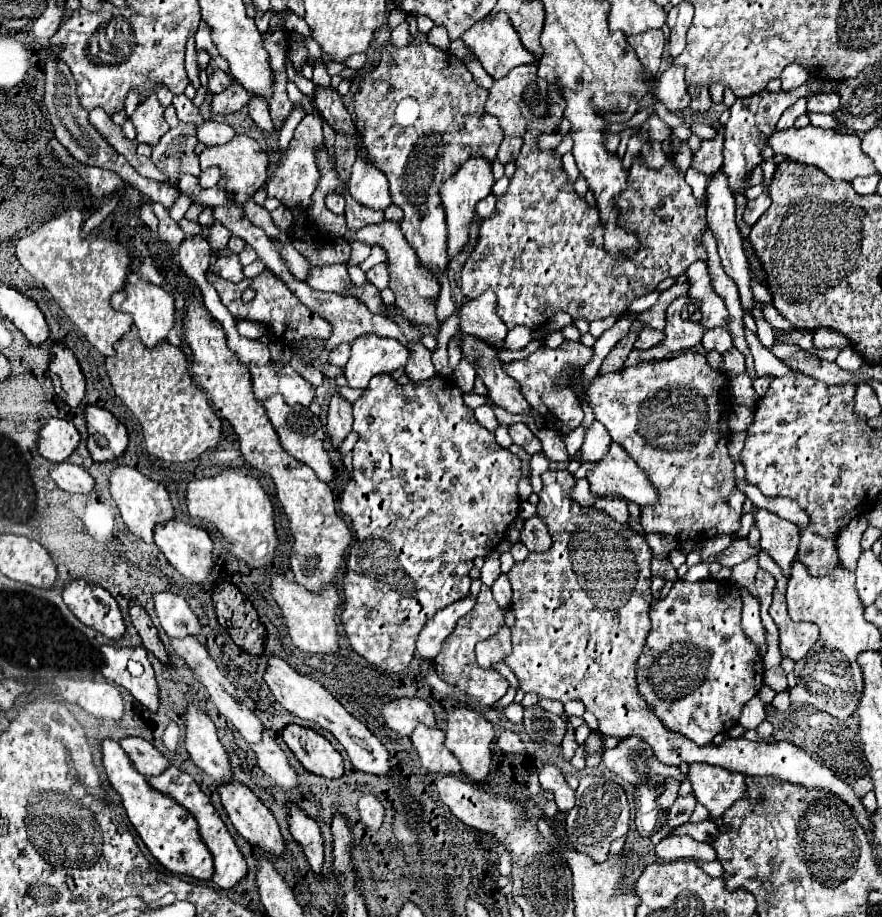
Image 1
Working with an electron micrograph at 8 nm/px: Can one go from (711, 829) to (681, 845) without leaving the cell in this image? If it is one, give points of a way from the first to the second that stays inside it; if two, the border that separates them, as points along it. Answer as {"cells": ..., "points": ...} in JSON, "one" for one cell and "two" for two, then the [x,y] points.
{"cells":"two","points":[[672,834],[689,835],[692,836],[694,839],[697,839],[699,842],[708,842],[709,844],[711,844]]}

